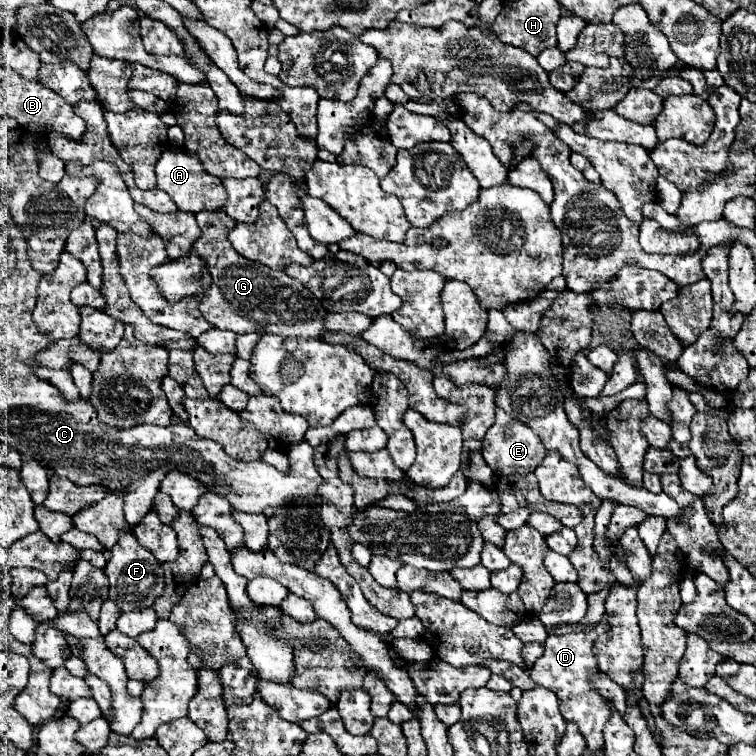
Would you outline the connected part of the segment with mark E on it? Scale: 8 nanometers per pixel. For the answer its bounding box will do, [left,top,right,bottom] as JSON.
[482,410,548,476]

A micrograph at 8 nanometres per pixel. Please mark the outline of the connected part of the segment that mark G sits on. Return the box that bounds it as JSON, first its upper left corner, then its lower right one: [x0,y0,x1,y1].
[192,210,328,338]

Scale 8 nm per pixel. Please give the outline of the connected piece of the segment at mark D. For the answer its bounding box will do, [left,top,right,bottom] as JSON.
[530,614,610,752]

